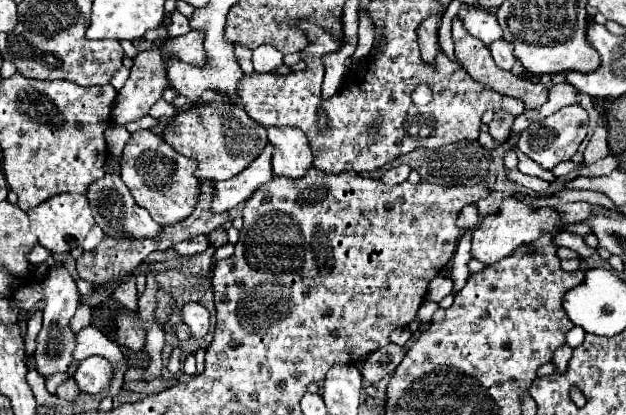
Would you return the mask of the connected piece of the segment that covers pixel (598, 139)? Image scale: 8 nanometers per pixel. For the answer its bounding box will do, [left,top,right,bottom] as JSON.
[583,125,609,165]

